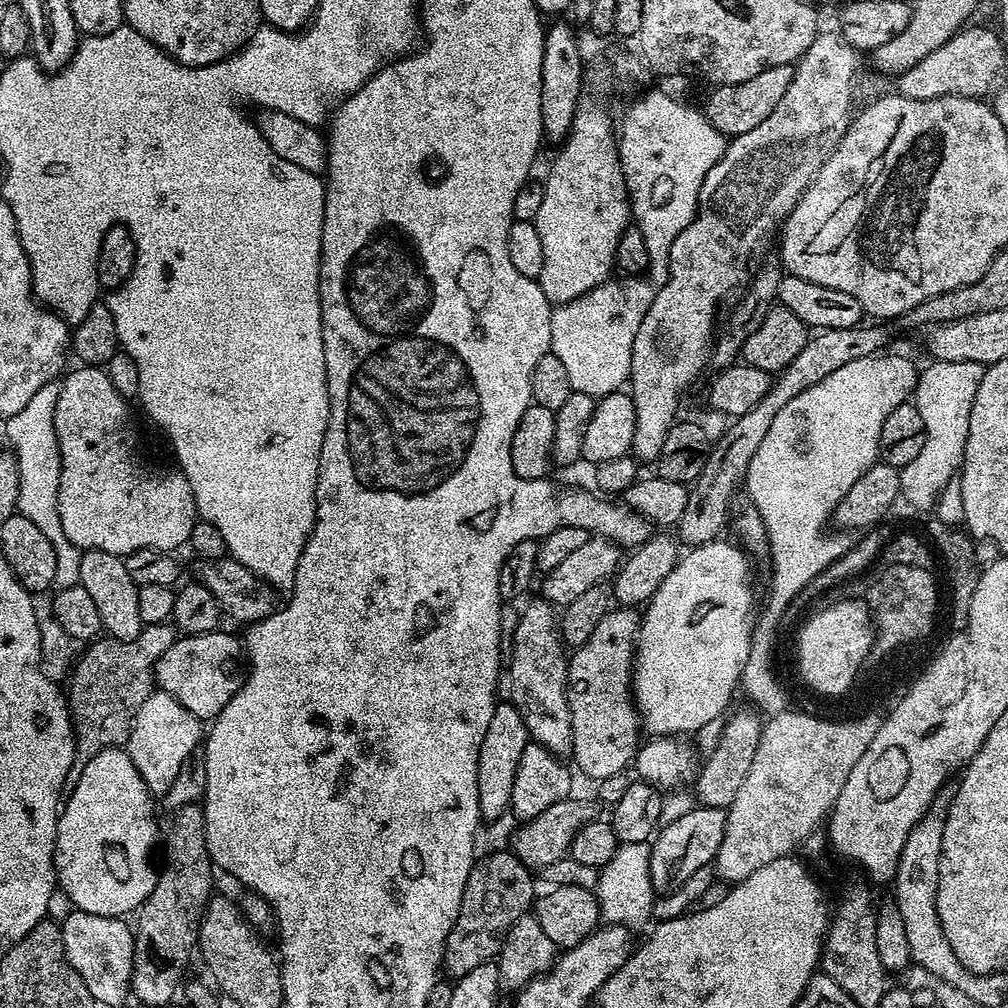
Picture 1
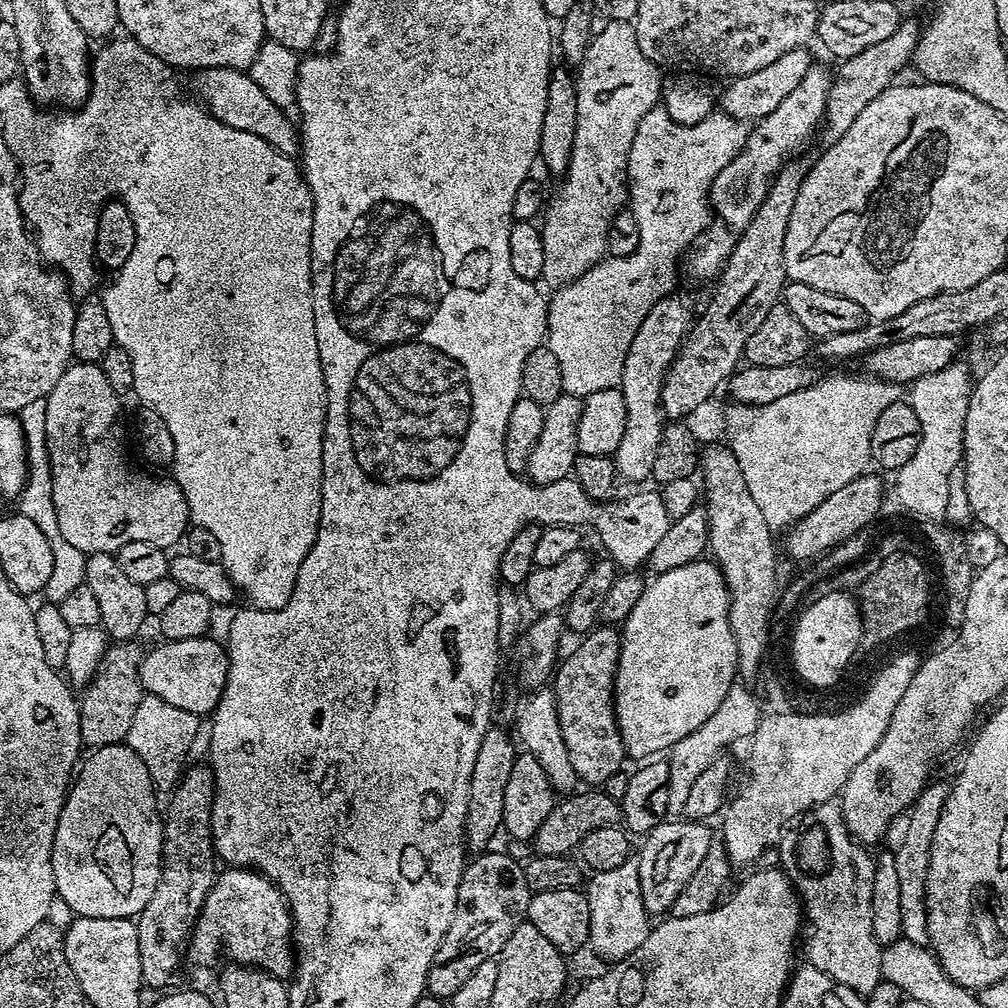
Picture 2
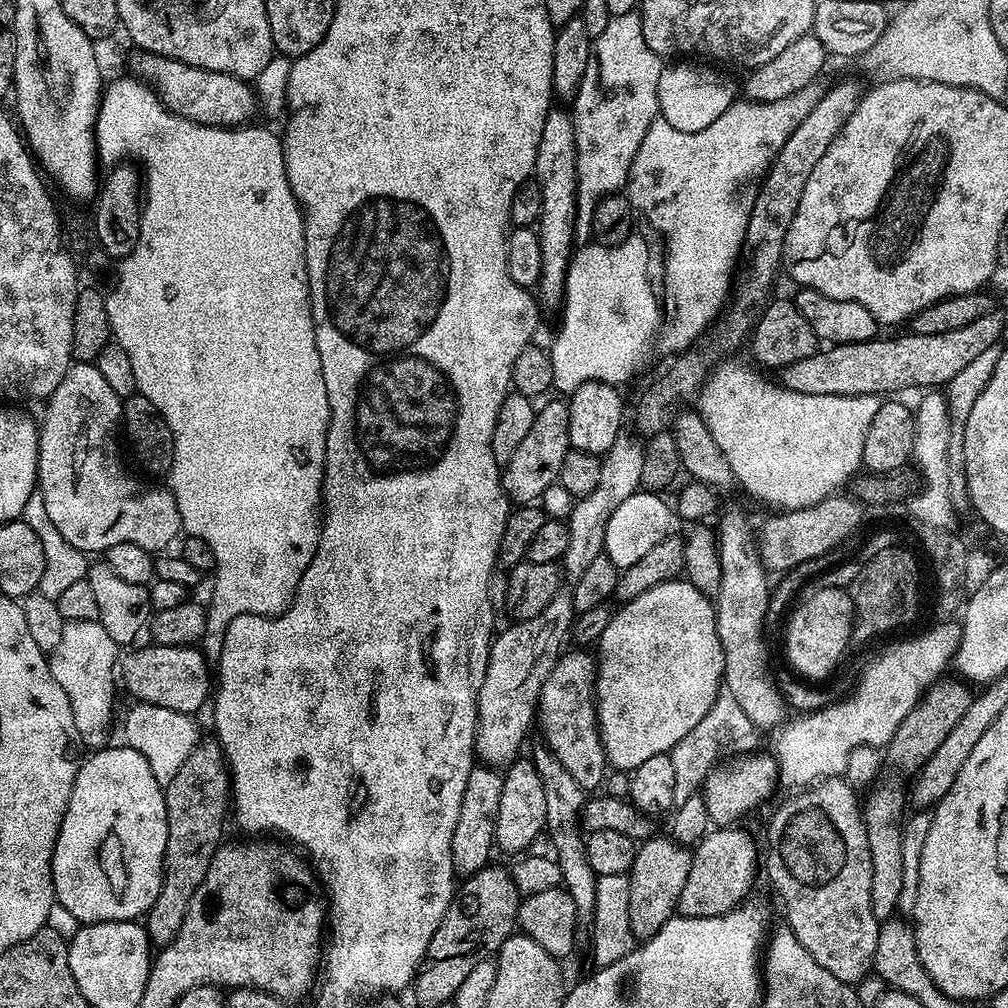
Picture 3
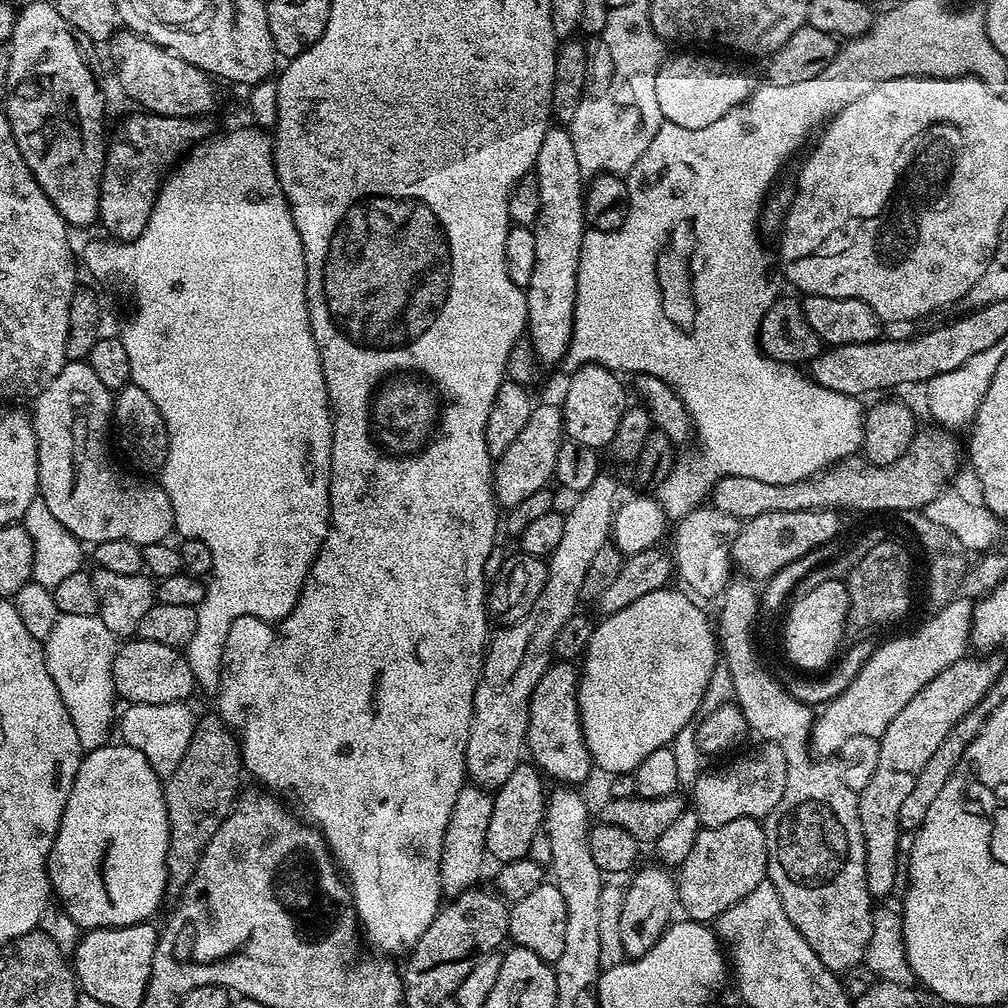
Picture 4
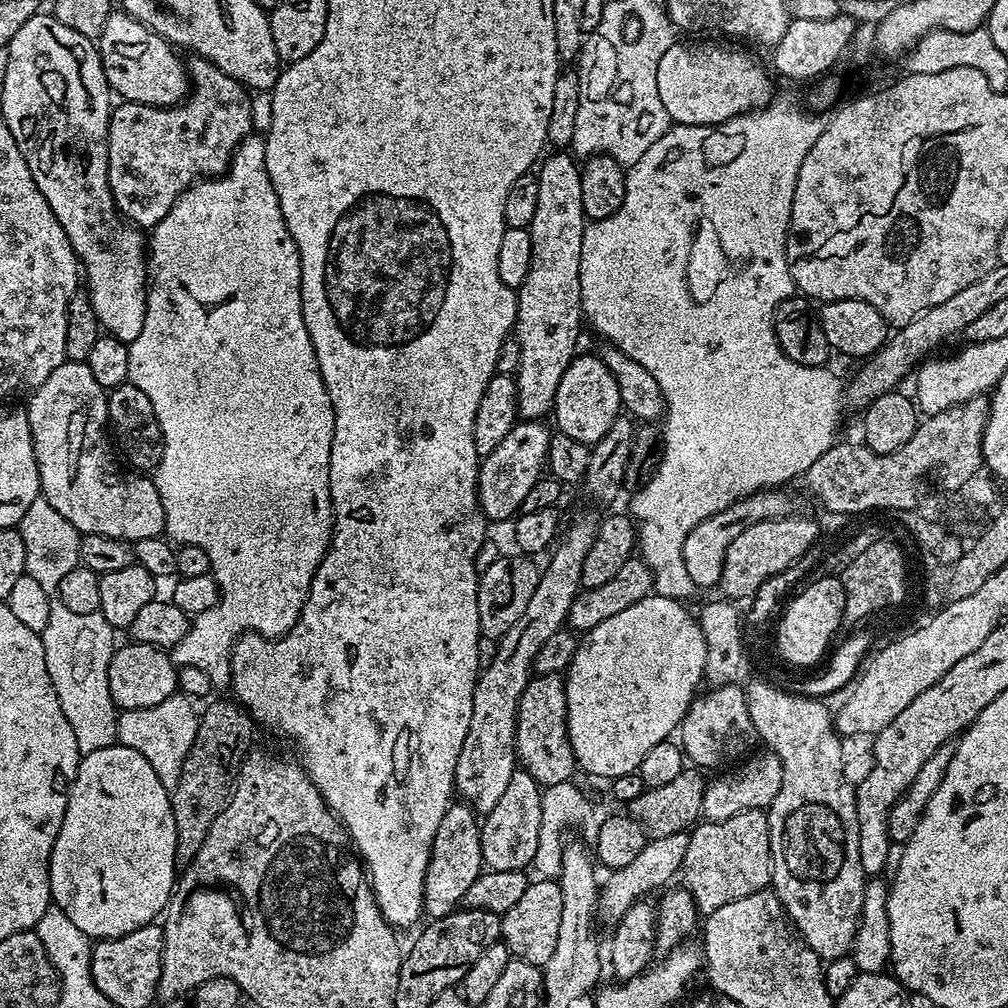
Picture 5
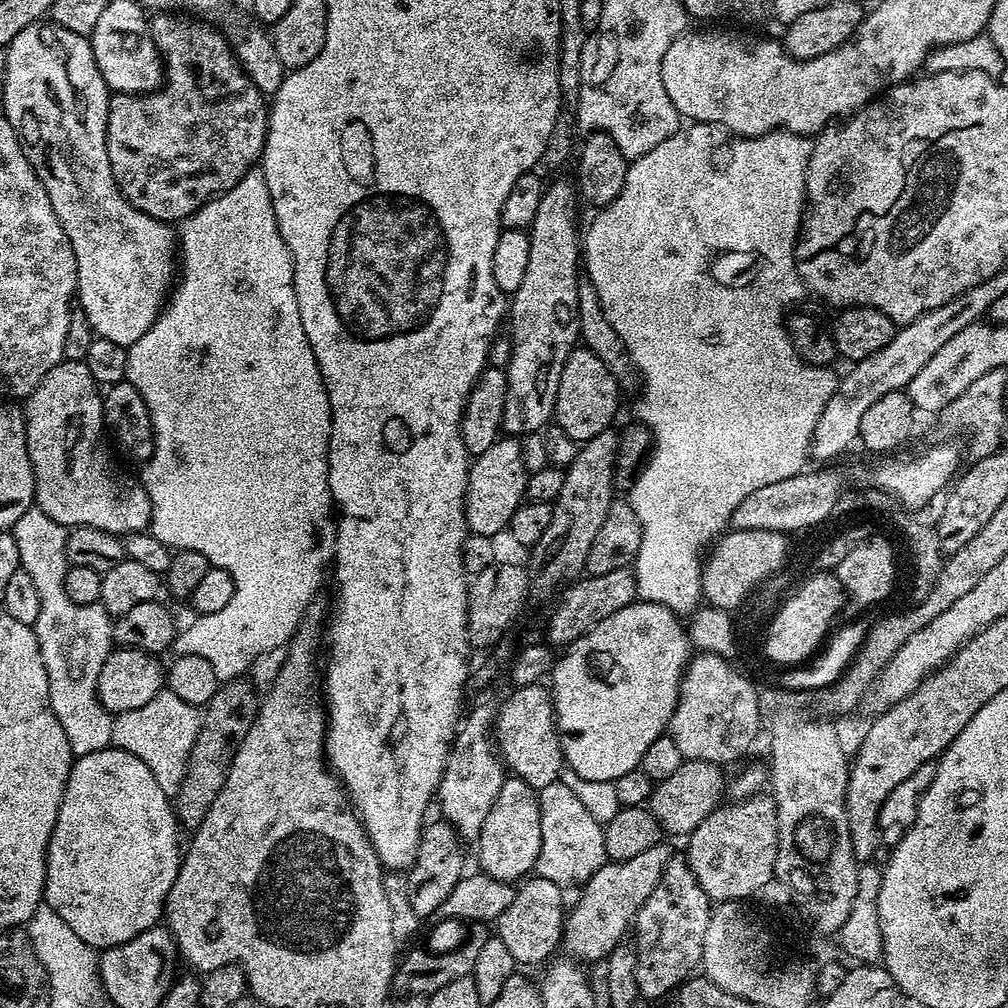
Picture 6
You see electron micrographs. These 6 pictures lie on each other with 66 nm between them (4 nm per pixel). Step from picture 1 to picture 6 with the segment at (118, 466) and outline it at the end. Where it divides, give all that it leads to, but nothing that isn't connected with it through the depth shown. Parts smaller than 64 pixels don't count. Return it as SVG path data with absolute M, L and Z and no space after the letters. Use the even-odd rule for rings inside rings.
M63 359L46 373L42 382L23 401L26 442L34 476L35 507L59 524L73 528L93 528L122 538L127 532L142 532L149 527L150 509L144 493L123 492L116 464L104 445L106 429L103 416L101 385L90 378L90 370L79 360Z

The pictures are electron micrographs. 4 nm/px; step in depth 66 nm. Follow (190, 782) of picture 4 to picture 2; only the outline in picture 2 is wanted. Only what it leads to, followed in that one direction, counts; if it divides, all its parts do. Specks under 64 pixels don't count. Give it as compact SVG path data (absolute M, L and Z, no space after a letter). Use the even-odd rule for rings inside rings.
M192 766L189 767L187 771L181 775L174 791L171 793L172 801L168 804L168 812L166 808L166 815L163 817L164 822L164 841L162 842L162 854L160 855L160 881L158 886L154 886L154 895L150 897L150 902L146 902L146 906L140 915L135 917L134 923L136 929L138 930L138 958L142 958L142 978L144 979L144 984L147 987L160 988L163 989L165 986L163 984L168 984L172 980L172 975L176 972L176 967L180 964L180 958L184 958L186 954L186 945L192 939L192 931L196 925L196 920L200 917L200 911L206 900L206 894L210 889L212 889L213 882L216 881L218 875L218 857L216 854L216 849L212 847L212 803L216 797L216 780L212 776L212 769L208 766Z

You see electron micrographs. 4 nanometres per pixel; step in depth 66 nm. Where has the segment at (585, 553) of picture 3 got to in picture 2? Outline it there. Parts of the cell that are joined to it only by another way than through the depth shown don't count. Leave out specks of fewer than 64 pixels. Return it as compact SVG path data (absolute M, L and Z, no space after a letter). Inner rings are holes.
M665 298L659 300L654 307L649 310L646 314L646 318L642 318L642 326L638 326L638 330L634 334L634 338L630 342L630 350L626 354L624 359L624 365L622 366L622 378L618 385L620 392L626 398L626 430L622 433L622 442L618 442L618 450L614 453L614 463L616 465L616 474L621 481L624 480L628 484L640 484L648 477L651 477L652 471L654 470L654 457L658 454L658 442L662 442L662 430L664 429L666 423L666 417L664 415L664 410L660 406L660 387L664 385L664 376L668 373L668 368L671 367L672 363L676 358L677 352L680 351L680 347L683 344L685 337L687 336L690 325L693 323L694 316L693 313L688 313L688 308L680 300L671 300L672 298Z

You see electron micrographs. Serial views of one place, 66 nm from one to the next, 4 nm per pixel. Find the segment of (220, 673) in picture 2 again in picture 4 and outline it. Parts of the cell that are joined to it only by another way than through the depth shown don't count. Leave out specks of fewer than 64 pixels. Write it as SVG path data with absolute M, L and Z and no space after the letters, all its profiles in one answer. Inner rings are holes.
M139 638L129 639L117 647L112 677L117 697L128 704L178 704L197 691L195 674L181 649Z

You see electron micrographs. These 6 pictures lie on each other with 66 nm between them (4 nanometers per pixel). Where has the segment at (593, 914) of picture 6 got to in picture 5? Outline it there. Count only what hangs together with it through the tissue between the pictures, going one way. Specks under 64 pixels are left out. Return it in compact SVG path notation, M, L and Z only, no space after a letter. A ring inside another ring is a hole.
M675 832L666 838L657 840L649 839L642 846L642 851L634 862L629 862L627 866L609 871L608 881L605 879L600 885L600 897L596 903L596 911L601 921L605 920L608 926L615 926L639 900L645 899L655 888L663 889L669 883L668 879L672 875L679 873L684 867L686 858L686 846L688 845L688 832Z

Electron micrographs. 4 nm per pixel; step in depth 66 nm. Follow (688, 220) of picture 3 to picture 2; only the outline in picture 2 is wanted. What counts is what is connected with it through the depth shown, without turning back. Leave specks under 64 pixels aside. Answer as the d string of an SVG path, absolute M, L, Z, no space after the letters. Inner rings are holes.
M657 106L638 122L634 146L628 155L628 194L630 210L638 222L638 248L628 256L608 256L574 282L553 291L548 300L548 335L546 346L558 358L562 370L562 386L569 396L581 398L598 390L617 387L622 366L630 350L630 342L642 326L642 318L676 284L676 263L701 239L710 220L710 193L714 178L744 150L749 125L728 116L723 110L713 111L697 124L679 124L670 118L663 106Z

